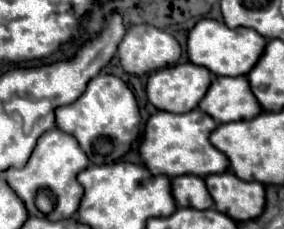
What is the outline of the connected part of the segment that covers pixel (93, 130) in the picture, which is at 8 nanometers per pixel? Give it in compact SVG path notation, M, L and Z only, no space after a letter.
M114 75L94 77L78 101L56 109L56 127L76 137L76 141L94 165L118 161L138 137L138 125L140 113L136 99L132 91Z

